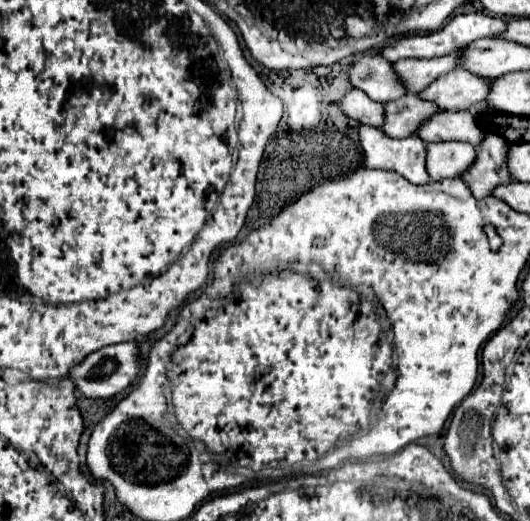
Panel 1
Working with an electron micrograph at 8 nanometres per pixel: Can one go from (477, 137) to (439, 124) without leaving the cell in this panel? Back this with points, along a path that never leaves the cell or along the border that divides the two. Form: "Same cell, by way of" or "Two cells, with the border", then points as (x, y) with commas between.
Same cell, by way of (458, 126)

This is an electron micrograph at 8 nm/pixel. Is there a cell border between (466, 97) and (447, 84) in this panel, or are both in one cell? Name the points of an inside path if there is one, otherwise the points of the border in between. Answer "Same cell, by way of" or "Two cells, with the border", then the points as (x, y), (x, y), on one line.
Same cell, by way of (466, 93)

